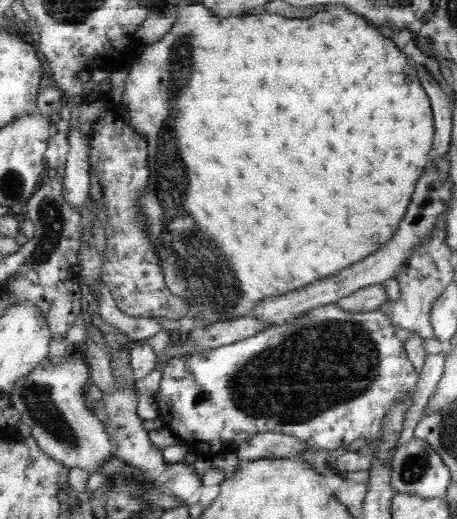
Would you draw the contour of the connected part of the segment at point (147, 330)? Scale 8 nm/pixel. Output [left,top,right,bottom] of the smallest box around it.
[91,282,161,340]

